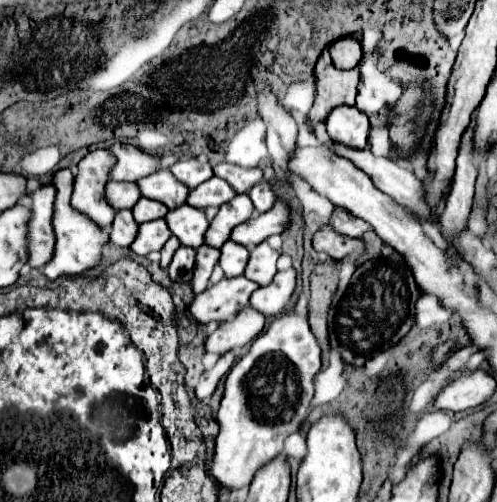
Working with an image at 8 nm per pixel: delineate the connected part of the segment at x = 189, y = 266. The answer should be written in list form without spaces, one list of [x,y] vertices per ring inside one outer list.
[[[180,247],[176,253],[174,253],[174,259],[168,267],[168,273],[170,273],[170,279],[172,281],[190,281],[192,277],[192,269],[194,269],[194,257],[196,257],[196,249],[190,249],[190,247]]]

